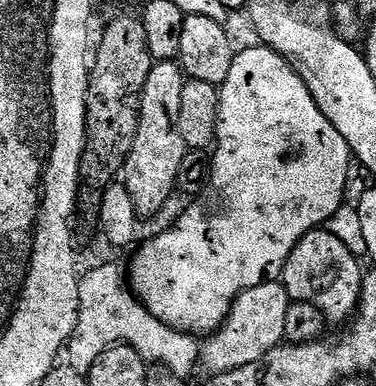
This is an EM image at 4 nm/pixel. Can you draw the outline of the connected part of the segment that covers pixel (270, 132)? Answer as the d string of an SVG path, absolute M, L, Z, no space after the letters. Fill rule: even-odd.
M255 46L256 48L244 48L232 57L230 74L226 74L226 82L219 85L220 109L218 110L218 130L216 131L216 143L211 153L212 177L206 186L204 193L195 197L192 204L176 220L173 228L157 234L153 240L141 243L135 249L136 257L132 260L132 272L130 268L130 288L137 300L154 314L166 326L175 328L177 332L187 332L189 336L207 338L213 332L218 332L224 325L225 318L230 314L232 304L236 297L241 296L246 290L265 283L266 278L276 278L283 273L286 258L290 258L290 250L298 246L298 242L307 232L313 232L315 228L327 225L327 222L338 209L345 207L344 191L348 188L348 171L354 168L354 157L346 138L334 130L334 126L318 110L314 98L299 74L288 65L272 48Z

